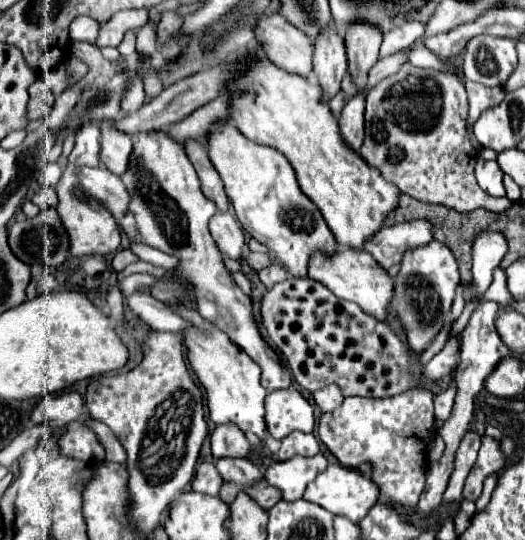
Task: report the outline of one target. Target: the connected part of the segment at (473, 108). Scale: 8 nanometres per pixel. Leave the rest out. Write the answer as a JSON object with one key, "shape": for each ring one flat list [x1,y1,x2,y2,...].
{"shape":[[461,77,461,83,465,85,467,95,469,95,469,119,467,119,467,129,471,129,473,123,479,119,479,115,481,115,485,109,501,103,501,99,505,97,505,89,503,89,503,87,477,85,477,83,469,81,467,77]]}

